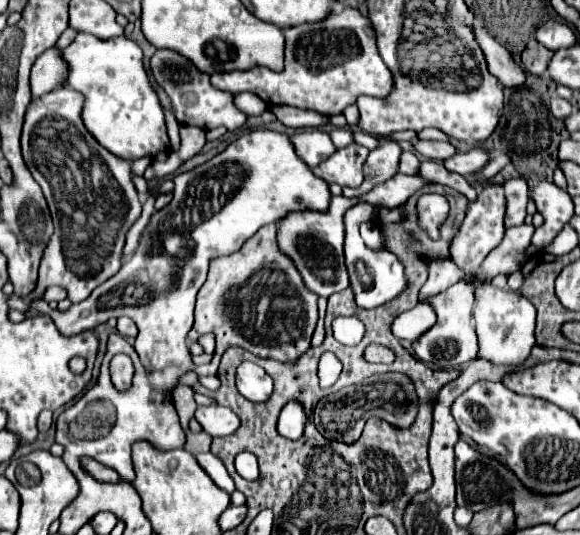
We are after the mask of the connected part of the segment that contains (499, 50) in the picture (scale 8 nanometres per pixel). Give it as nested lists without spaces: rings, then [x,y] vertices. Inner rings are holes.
[[[475,25],[475,35],[479,39],[479,45],[483,47],[491,75],[495,75],[503,87],[509,87],[509,89],[525,87],[527,73],[521,71],[517,63],[511,63],[511,53],[501,43],[497,43],[485,27]]]

